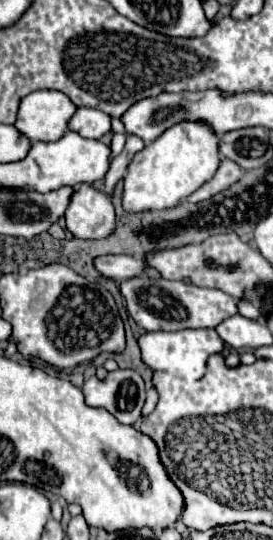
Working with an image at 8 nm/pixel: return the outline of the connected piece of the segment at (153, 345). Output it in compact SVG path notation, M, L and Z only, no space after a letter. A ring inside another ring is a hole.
M181 329L181 331L153 331L151 335L139 337L139 347L143 353L153 349L153 371L169 371L185 381L199 381L207 371L207 359L215 353L223 353L225 343L219 339L215 329Z

